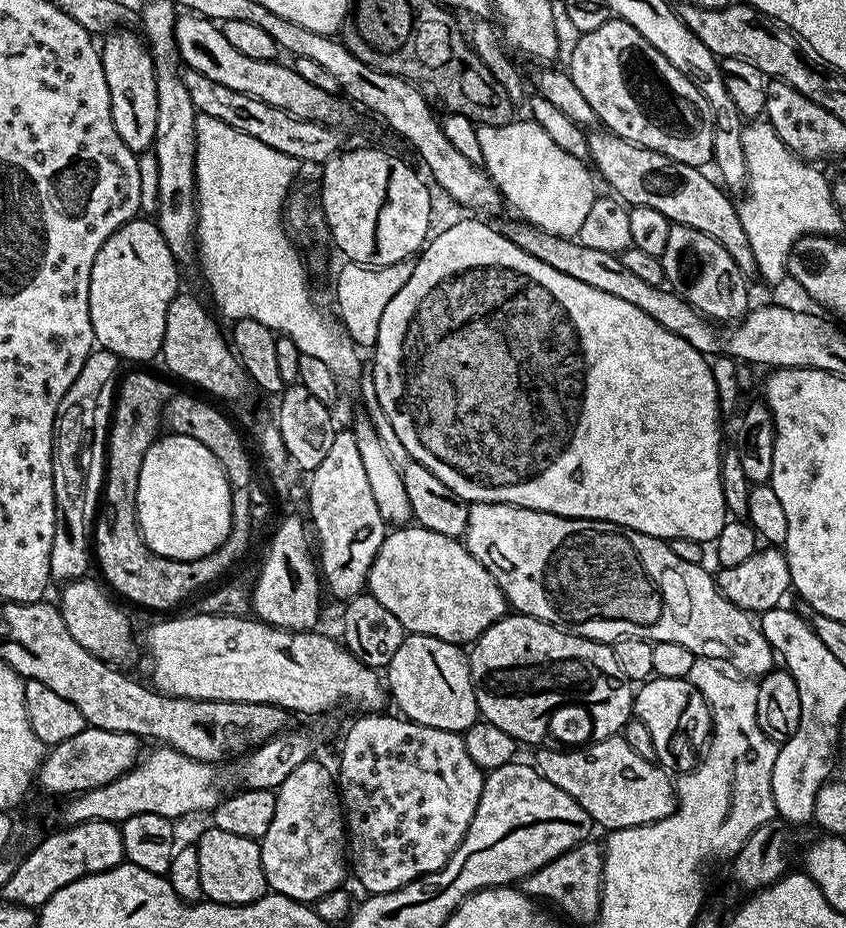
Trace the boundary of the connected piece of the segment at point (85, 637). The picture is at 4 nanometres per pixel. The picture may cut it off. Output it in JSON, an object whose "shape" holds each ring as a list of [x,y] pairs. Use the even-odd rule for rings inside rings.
{"shape":[[[77,578],[63,585],[58,607],[66,622],[66,630],[74,634],[80,645],[99,660],[107,660],[113,666],[123,665],[123,660],[132,652],[132,624],[128,616],[92,581],[92,578]]]}

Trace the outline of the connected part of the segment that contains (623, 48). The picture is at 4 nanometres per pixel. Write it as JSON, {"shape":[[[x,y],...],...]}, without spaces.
{"shape":[[[613,18],[606,22],[606,26],[581,32],[575,39],[572,57],[566,63],[568,77],[574,86],[578,86],[586,102],[594,106],[597,121],[607,131],[641,144],[643,148],[658,150],[658,154],[666,154],[666,158],[674,158],[674,162],[686,162],[686,166],[703,169],[712,164],[716,122],[712,118],[711,106],[706,98],[702,98],[702,94],[698,94],[694,82],[690,82],[682,70],[670,66],[670,62],[666,62],[666,58],[662,58],[662,54],[658,54],[658,50],[654,50],[654,46],[650,46],[650,42],[646,42],[638,30],[634,30],[634,26]]]}

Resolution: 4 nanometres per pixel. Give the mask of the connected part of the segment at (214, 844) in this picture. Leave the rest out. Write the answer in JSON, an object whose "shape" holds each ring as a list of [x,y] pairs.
{"shape":[[[208,826],[201,834],[200,841],[195,841],[194,847],[198,854],[202,890],[211,903],[252,904],[259,896],[269,891],[257,841],[241,838],[238,834],[229,834],[228,831],[218,830],[215,826]]]}

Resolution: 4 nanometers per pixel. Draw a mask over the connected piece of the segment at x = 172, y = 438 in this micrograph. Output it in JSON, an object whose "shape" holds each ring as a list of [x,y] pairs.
{"shape":[[[161,435],[146,450],[142,470],[138,474],[136,516],[143,544],[154,555],[170,560],[194,560],[208,556],[218,550],[218,546],[222,546],[230,534],[233,499],[234,493],[228,485],[219,456],[210,454],[202,442],[189,436]]]}

